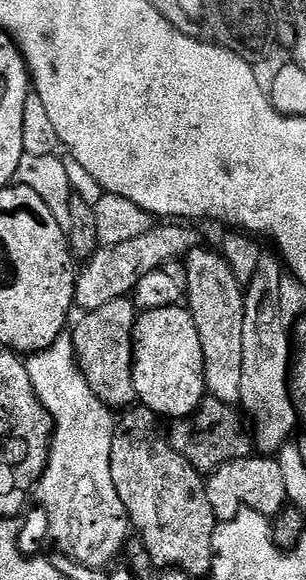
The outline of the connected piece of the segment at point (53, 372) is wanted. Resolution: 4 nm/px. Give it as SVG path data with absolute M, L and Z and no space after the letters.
M69 336L59 337L52 347L31 354L26 362L33 389L54 422L50 458L41 480L34 487L34 495L42 498L47 508L80 507L80 519L88 523L88 537L90 533L98 533L98 559L113 562L117 553L123 552L132 533L130 516L124 503L120 503L120 495L116 495L116 483L112 483L110 456L115 414L88 387Z

